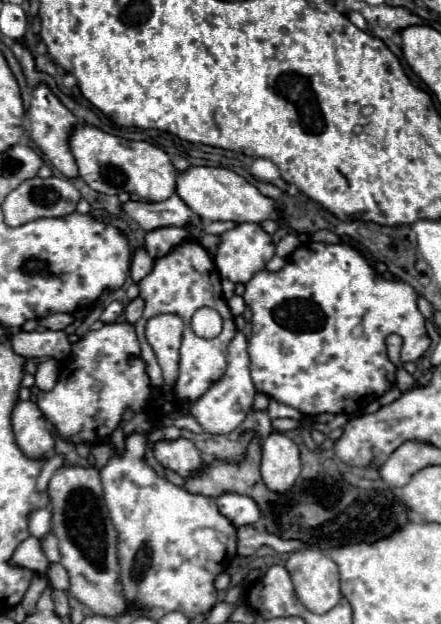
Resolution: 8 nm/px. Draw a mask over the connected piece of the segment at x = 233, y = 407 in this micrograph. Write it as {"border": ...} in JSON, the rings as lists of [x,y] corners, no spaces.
{"border":[[[235,334],[235,338],[229,344],[227,350],[227,370],[221,376],[221,380],[217,380],[207,392],[205,396],[197,398],[195,402],[185,402],[187,410],[191,410],[191,414],[197,418],[197,422],[201,424],[201,428],[205,428],[207,432],[215,432],[215,434],[229,434],[231,430],[235,430],[247,416],[247,412],[251,410],[253,404],[253,396],[255,396],[255,386],[251,382],[249,376],[249,356],[247,356],[247,338],[243,334]]]}

